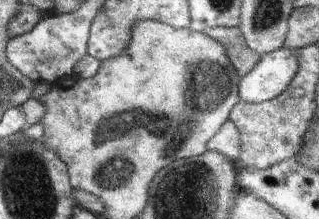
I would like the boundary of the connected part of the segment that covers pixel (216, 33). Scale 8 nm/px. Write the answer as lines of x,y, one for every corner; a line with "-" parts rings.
218,26
208,29
205,33
224,46
226,55
240,78
258,63
260,56
246,45
244,36
239,28

